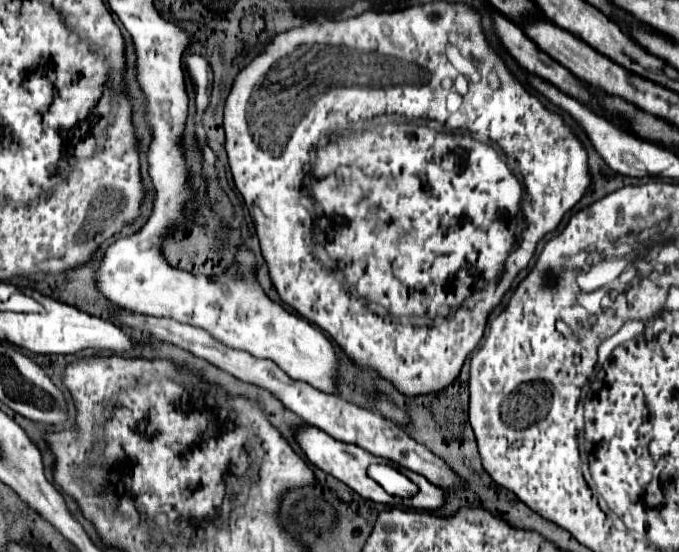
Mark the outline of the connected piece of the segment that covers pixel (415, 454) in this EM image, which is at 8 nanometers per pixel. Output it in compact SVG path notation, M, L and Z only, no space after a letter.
M117 311L117 317L121 321L125 321L127 325L139 329L141 333L151 333L153 337L161 339L161 341L169 341L169 343L175 343L187 351L191 351L193 355L197 357L203 357L207 359L209 363L213 363L215 367L235 375L237 379L241 381L247 381L247 383L255 383L259 387L265 387L269 389L287 409L291 409L293 413L297 413L299 417L303 417L309 425L313 427L319 427L321 431L329 433L331 437L335 439L341 439L345 443L355 443L359 447L363 447L365 451L377 455L377 457L383 457L383 459L389 459L401 467L407 467L423 477L427 477L433 485L437 487L455 487L455 485L461 485L461 479L451 473L451 469L447 469L445 461L441 461L439 457L435 457L425 445L413 441L401 427L397 427L395 423L387 421L385 417L369 411L369 409L363 409L363 407L357 407L341 397L335 397L335 395L329 395L329 393L323 393L315 387L311 387L309 383L305 381L295 381L291 377L287 377L287 373L283 373L273 361L267 361L267 359L255 359L251 357L249 353L245 351L237 351L237 349L231 349L231 347L225 347L223 343L219 343L217 339L213 339L209 333L197 329L197 327L191 327L191 325L185 325L185 323L179 323L179 321L173 321L173 319L165 319L165 317L151 317L151 315L141 315L141 313L131 313L131 311Z

